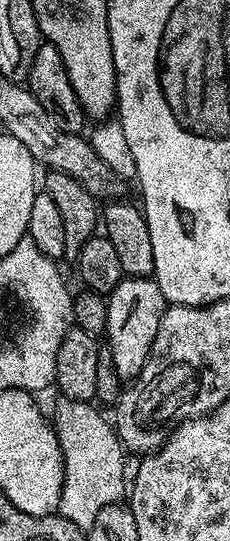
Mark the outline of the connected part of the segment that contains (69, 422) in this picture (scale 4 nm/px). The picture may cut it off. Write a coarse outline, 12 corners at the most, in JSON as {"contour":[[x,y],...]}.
{"contour":[[91,402],[50,411],[64,454],[60,503],[126,495],[125,448]]}

